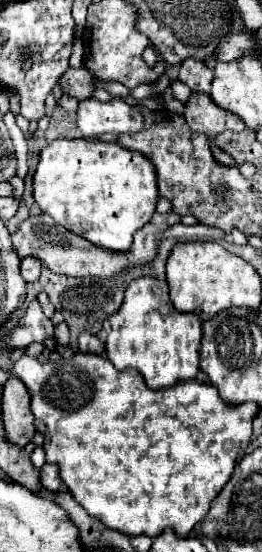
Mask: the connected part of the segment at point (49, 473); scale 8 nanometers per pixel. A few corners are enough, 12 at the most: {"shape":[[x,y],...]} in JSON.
{"shape":[[44,464],[40,484],[46,490],[60,490],[56,464]]}

